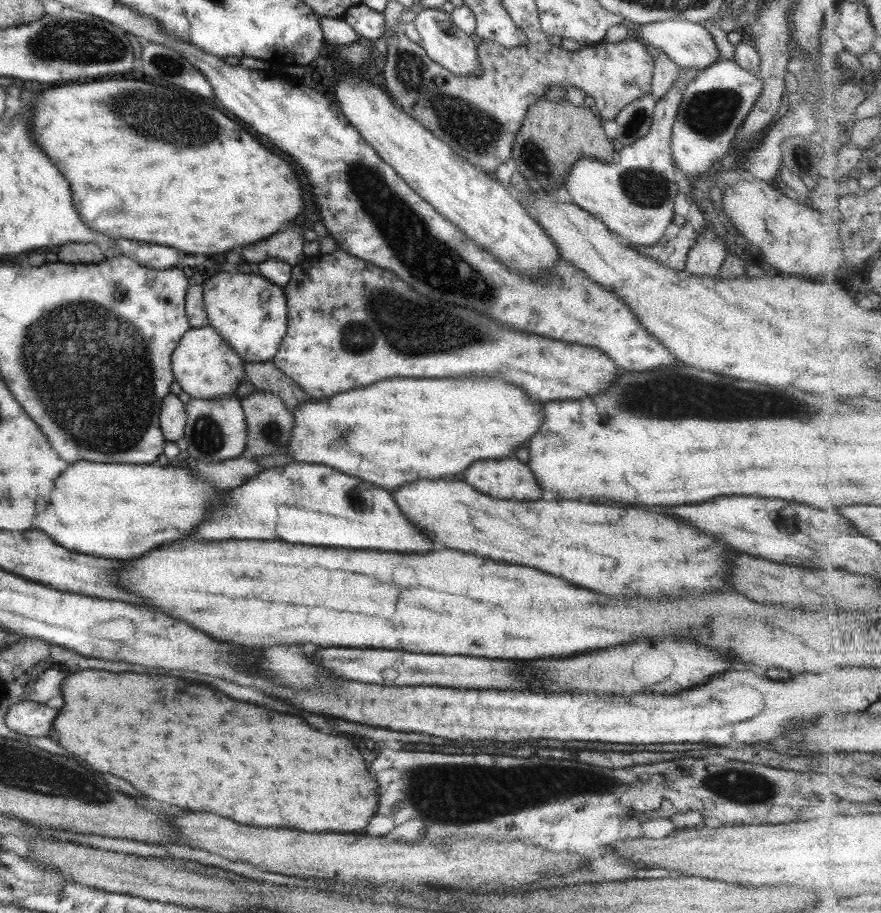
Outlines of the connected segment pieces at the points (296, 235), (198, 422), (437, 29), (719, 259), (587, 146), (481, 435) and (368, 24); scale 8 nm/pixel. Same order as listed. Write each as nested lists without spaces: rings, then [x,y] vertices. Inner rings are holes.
[[[293,228],[287,232],[275,232],[273,236],[265,238],[263,242],[253,242],[249,246],[243,246],[241,256],[243,256],[243,260],[253,262],[253,267],[257,263],[275,259],[295,268],[305,257],[301,251],[303,243],[303,230]]]
[[[223,397],[211,400],[190,399],[185,404],[186,423],[184,435],[187,456],[197,462],[221,462],[244,455],[246,426],[238,397]]]
[[[425,8],[413,18],[413,27],[419,35],[419,48],[431,61],[456,75],[468,75],[479,71],[477,47],[468,34],[457,29],[457,26],[451,22],[449,14],[439,9]]]
[[[703,231],[689,249],[684,262],[684,270],[689,274],[697,277],[717,276],[726,253],[722,240],[715,236],[717,234],[714,232],[711,239],[706,239]]]
[[[563,97],[557,103],[549,102],[542,98],[534,98],[534,102],[526,110],[526,118],[522,121],[519,131],[515,135],[513,143],[513,160],[515,160],[516,171],[526,178],[530,184],[538,190],[549,194],[553,188],[562,188],[564,178],[567,178],[571,167],[582,158],[597,158],[599,162],[611,163],[616,158],[612,142],[606,138],[600,126],[599,117],[593,115],[588,105],[577,107],[569,103]]]
[[[487,375],[467,376],[457,378],[440,378],[439,380],[427,380],[427,378],[391,378],[391,380],[383,380],[383,382],[375,382],[371,386],[365,386],[365,388],[359,388],[359,390],[349,390],[345,394],[335,394],[323,398],[322,400],[304,402],[300,406],[297,406],[295,410],[291,412],[294,418],[292,426],[291,439],[288,442],[287,455],[293,458],[293,463],[303,464],[325,464],[329,468],[337,468],[349,476],[355,476],[355,478],[361,478],[365,482],[371,482],[372,485],[379,486],[383,490],[389,490],[389,488],[397,488],[405,482],[413,482],[418,479],[450,479],[451,474],[457,474],[464,472],[475,461],[501,459],[513,456],[514,450],[517,450],[523,444],[526,444],[528,440],[539,430],[541,423],[544,421],[544,414],[541,410],[541,404],[537,401],[532,401],[524,390],[520,389],[520,386],[499,380],[499,378],[491,377]]]
[[[363,4],[350,6],[342,18],[359,37],[369,41],[377,40],[386,30],[383,14],[375,13]]]

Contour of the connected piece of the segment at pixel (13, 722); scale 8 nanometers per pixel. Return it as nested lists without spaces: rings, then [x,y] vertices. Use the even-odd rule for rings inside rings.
[[[19,701],[6,708],[3,722],[9,731],[35,738],[35,736],[47,736],[55,714],[57,710],[47,708],[41,703]]]

